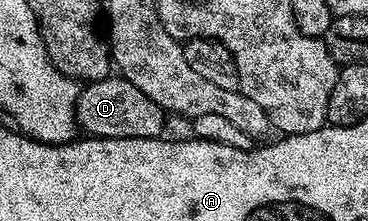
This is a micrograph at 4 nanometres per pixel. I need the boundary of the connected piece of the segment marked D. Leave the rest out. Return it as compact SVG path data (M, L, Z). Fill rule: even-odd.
M108 77L86 84L75 102L75 122L78 130L97 139L157 139L164 134L163 118L165 112L157 105L157 101L149 101L149 97L145 97L145 93L137 89L137 85L122 77Z

